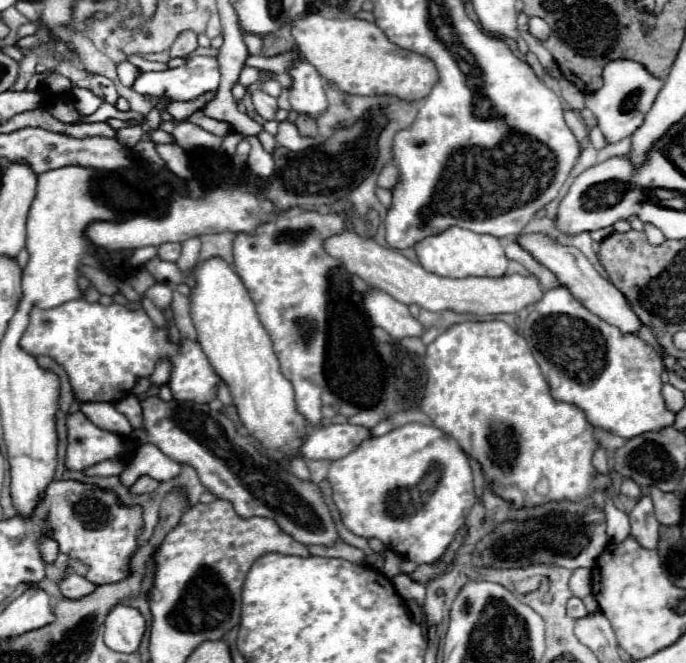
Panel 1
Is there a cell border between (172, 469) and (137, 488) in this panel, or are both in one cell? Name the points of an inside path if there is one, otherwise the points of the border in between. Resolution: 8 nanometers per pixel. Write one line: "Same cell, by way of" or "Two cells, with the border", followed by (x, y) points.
Two cells, with the border (129, 487), (132, 484), (134, 484), (134, 482), (138, 480), (140, 476), (143, 475), (151, 476), (152, 478), (159, 480), (161, 483)

